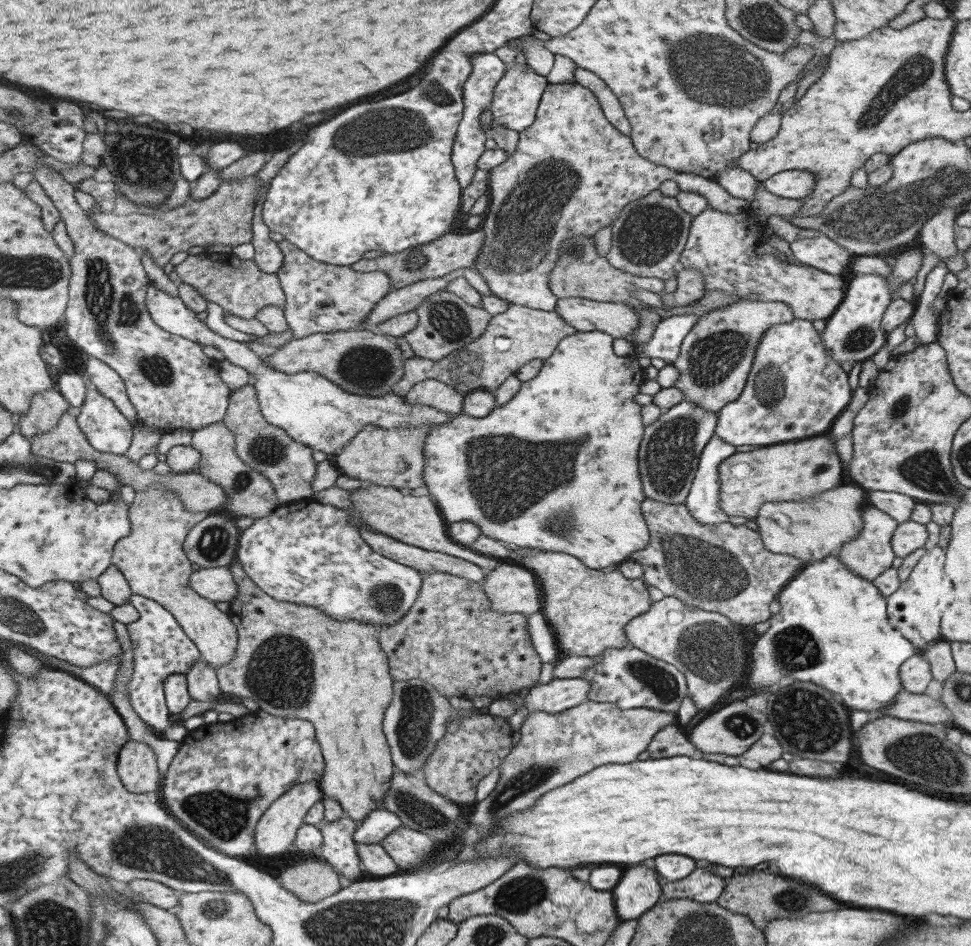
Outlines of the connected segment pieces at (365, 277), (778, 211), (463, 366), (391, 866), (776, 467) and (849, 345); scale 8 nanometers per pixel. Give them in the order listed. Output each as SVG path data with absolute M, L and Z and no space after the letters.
M283 239L277 243L283 262L276 278L285 296L282 308L291 340L314 333L355 330L390 291L391 283L381 272L353 272L349 266L335 266L312 260L294 244Z
M756 184L753 193L753 200L750 202L750 210L753 214L758 215L762 220L771 214L779 216L800 216L798 208L800 202L795 199L788 199L775 196L765 190L764 184Z
M509 305L502 313L492 315L479 338L459 350L437 361L415 356L405 359L401 378L391 387L390 392L403 397L414 384L422 380L435 379L448 384L462 394L471 390L485 389L493 395L496 388L508 376L515 374L521 366L551 356L561 339L575 333L572 326L561 320L555 310L547 312L547 310Z
M354 843L354 845L356 846L361 870L380 878L395 875L401 871L379 843Z
M826 432L801 442L772 444L753 451L733 453L717 465L718 507L727 516L753 519L765 502L801 500L835 488L841 482L841 466L831 440L834 439Z
M871 273L854 274L844 290L843 300L835 312L826 319L823 333L819 336L824 351L840 366L843 361L855 362L869 359L885 344L886 333L881 330L880 320L890 302L889 280Z

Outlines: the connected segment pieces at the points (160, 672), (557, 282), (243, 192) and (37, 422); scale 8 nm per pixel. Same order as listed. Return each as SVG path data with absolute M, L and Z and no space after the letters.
M131 595L129 603L138 612L138 619L126 624L133 658L133 674L127 683L131 708L145 724L159 732L164 740L180 743L185 738L187 730L169 720L170 714L166 707L162 682L173 673L187 674L192 664L197 661L201 661L212 669L215 668L200 658L200 653L193 641L187 638L177 621L165 608L141 595Z
M574 236L568 238L561 243L558 248L558 256L553 269L550 270L548 275L548 288L550 292L557 298L583 298L586 300L593 300L596 302L605 303L620 303L629 309L634 310L638 314L639 326L637 330L631 334L629 341L634 347L633 357L638 362L640 369L645 369L649 366L649 359L645 355L635 356L635 347L642 346L651 339L651 335L655 331L655 326L660 322L659 316L649 310L649 308L637 308L637 304L640 303L633 291L645 290L655 294L662 294L664 290L664 282L657 278L632 276L631 274L621 272L615 268L612 268L604 256L597 254L594 240L589 236Z
M256 175L225 180L211 196L203 200L189 201L177 208L144 212L144 214L141 214L141 210L128 210L120 215L113 212L96 212L87 213L87 216L93 221L97 230L136 249L140 254L144 252L153 264L163 269L173 254L186 251L191 246L221 244L234 247L250 242L253 200L257 196L259 186L261 182Z
M55 388L38 392L29 401L27 413L21 414L15 421L17 430L29 439L42 432L48 432L57 424L68 407L69 404Z

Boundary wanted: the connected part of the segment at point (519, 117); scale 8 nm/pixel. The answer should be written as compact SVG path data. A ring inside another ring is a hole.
M511 63L493 87L489 106L492 119L489 128L481 126L482 132L489 137L492 128L498 124L518 133L524 131L534 121L541 93L547 85L546 77L537 74L527 63Z

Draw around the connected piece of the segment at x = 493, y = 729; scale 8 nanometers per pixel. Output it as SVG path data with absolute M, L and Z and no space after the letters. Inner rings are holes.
M469 713L460 719L448 718L437 748L429 754L429 760L425 760L421 768L425 784L457 806L475 803L475 788L479 780L498 769L513 747L515 737L508 719L504 717Z

